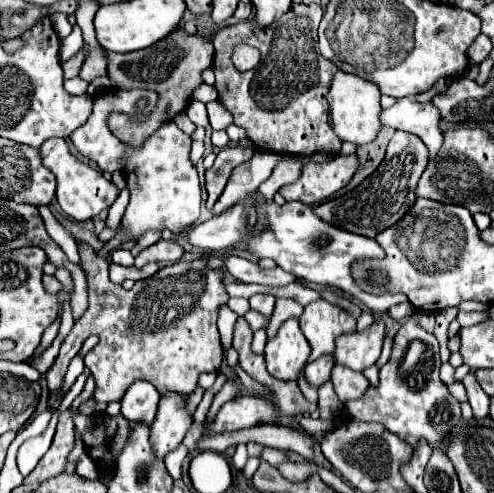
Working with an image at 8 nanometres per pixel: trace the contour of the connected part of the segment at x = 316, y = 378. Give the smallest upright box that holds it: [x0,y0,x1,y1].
[304,355,334,387]

